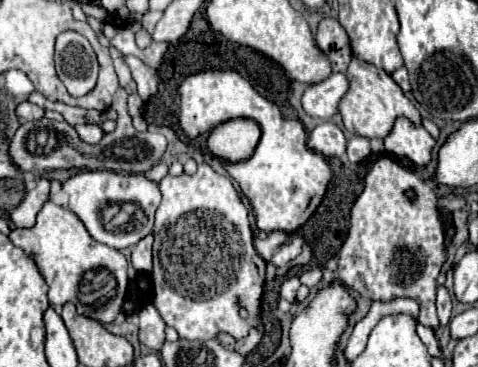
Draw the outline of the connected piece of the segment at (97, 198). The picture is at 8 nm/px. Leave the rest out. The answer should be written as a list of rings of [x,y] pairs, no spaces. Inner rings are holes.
[[[82,170],[82,172],[76,172],[72,174],[62,190],[68,194],[70,198],[70,204],[68,208],[84,222],[86,230],[90,232],[90,236],[106,246],[112,246],[116,250],[122,250],[122,248],[130,248],[134,244],[138,244],[146,234],[152,232],[152,222],[154,222],[154,212],[160,204],[160,190],[158,190],[158,184],[154,184],[152,180],[148,180],[144,174],[116,174],[116,172],[106,172],[106,170]],[[124,202],[134,202],[138,204],[148,222],[140,228],[140,230],[134,230],[134,232],[108,232],[102,224],[102,210],[108,206],[108,204],[124,204]]]

